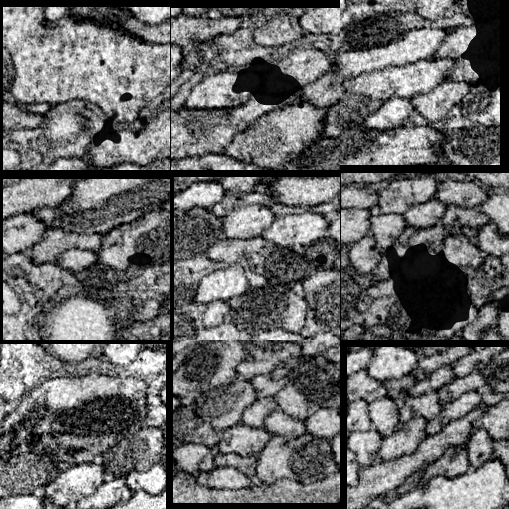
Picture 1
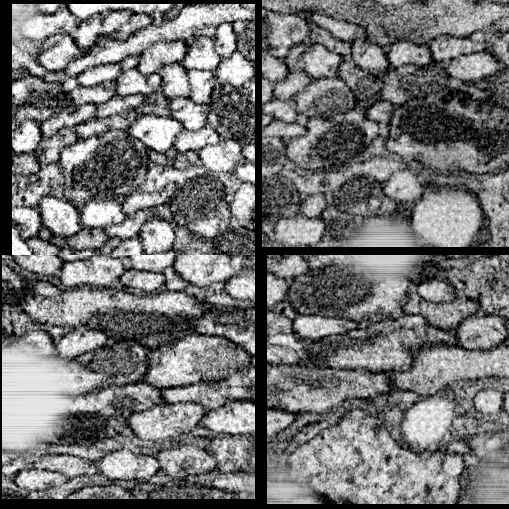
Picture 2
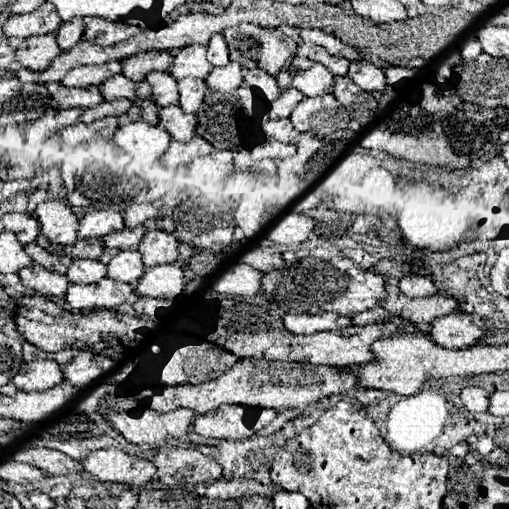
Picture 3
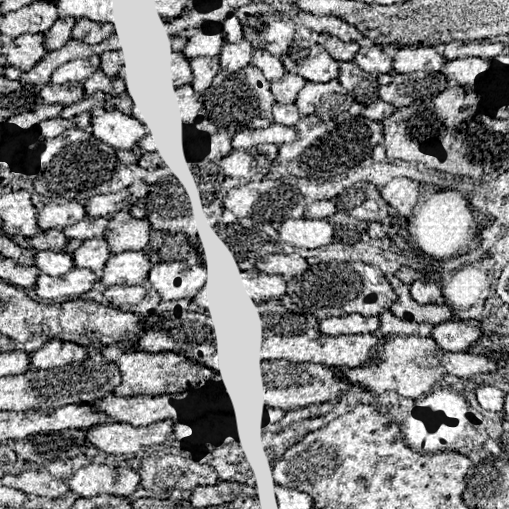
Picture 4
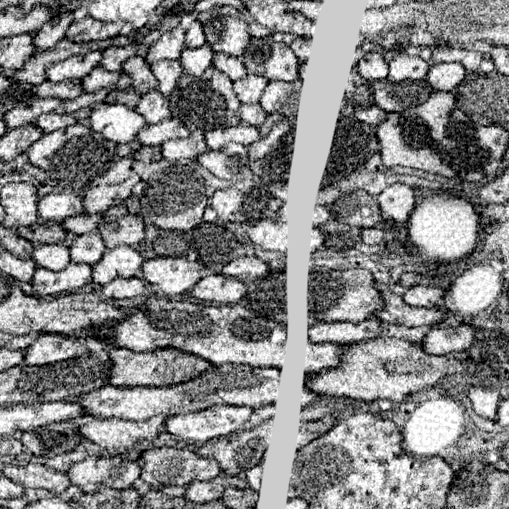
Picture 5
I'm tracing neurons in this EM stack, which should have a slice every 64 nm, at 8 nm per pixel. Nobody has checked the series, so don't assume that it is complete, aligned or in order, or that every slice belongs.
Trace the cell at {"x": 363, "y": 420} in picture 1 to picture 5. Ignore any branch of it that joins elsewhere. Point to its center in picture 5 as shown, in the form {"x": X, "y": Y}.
{"x": 167, "y": 72}

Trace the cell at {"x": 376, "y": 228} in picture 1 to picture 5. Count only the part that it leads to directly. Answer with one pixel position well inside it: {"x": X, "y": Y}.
{"x": 88, "y": 250}

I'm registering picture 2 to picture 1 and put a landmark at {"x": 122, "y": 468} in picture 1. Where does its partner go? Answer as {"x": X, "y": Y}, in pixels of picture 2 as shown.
{"x": 433, "y": 71}

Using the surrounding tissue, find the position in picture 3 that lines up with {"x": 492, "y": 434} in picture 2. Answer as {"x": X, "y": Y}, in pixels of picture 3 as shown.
{"x": 480, "y": 435}

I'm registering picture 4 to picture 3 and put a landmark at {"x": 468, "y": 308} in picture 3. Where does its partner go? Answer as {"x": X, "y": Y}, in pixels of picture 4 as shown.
{"x": 473, "y": 314}

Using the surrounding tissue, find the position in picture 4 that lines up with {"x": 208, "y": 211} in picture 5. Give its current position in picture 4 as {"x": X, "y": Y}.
{"x": 225, "y": 211}

